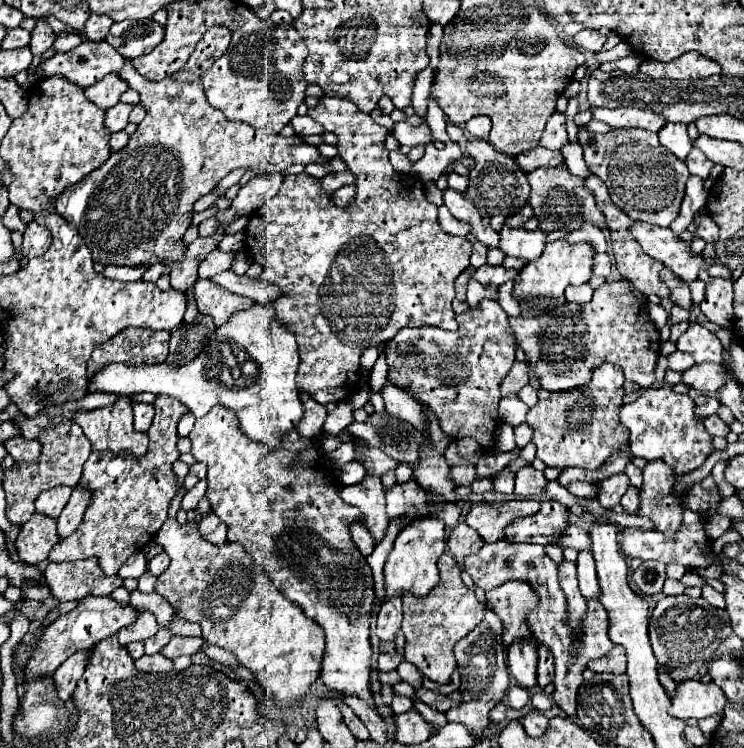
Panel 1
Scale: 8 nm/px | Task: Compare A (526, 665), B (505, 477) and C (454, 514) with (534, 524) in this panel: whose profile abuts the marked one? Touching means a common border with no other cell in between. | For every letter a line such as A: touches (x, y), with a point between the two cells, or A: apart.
A: apart
B: apart
C: apart

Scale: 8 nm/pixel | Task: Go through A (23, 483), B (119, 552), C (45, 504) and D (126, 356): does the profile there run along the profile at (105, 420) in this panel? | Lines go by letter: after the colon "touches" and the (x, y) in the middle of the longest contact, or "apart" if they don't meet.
A: touches (84, 434)
B: touches (127, 454)
C: apart
D: apart

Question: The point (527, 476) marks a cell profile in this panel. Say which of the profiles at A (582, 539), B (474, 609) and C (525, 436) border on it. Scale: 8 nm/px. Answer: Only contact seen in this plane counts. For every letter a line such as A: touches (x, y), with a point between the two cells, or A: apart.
A: apart
B: apart
C: apart

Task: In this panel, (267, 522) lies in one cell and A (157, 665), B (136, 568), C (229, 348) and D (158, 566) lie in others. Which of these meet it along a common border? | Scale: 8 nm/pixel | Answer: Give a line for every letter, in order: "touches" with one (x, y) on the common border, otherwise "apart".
A: apart
B: apart
C: touches (244, 433)
D: apart

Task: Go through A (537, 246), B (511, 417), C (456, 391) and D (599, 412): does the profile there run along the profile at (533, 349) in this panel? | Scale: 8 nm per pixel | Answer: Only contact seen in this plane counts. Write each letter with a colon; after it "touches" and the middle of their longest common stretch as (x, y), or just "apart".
A: apart
B: apart
C: touches (512, 332)
D: touches (589, 379)

